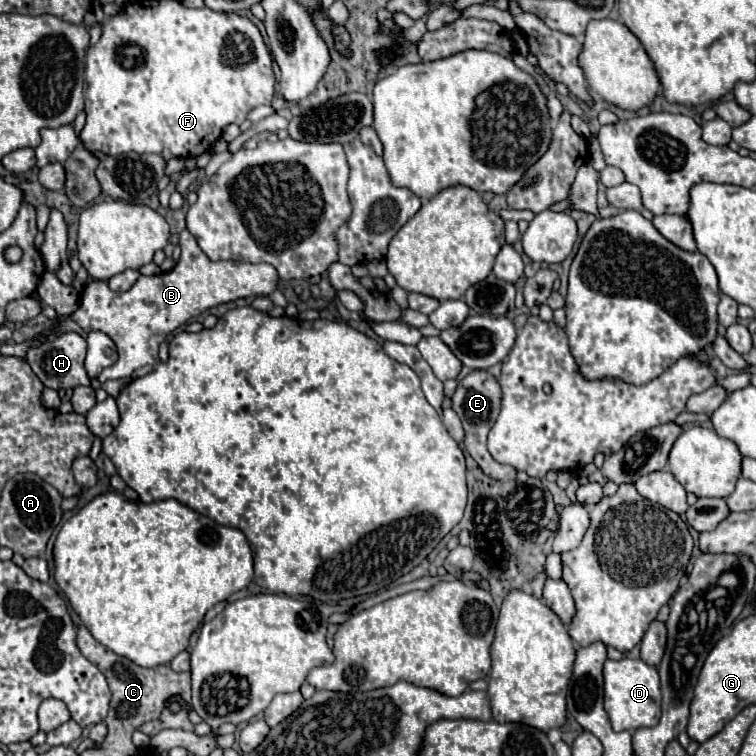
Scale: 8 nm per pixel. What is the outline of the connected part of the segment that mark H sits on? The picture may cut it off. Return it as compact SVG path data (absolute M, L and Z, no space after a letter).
M62 332L54 340L46 340L40 346L32 346L26 352L28 364L34 370L34 374L42 380L46 388L54 388L54 390L68 390L80 384L84 386L90 384L90 378L84 370L84 356L86 356L86 340L76 332Z

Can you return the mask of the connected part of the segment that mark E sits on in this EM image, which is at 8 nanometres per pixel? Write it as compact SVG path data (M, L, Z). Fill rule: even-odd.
M474 370L458 382L456 394L452 396L452 408L460 416L464 430L466 430L464 446L470 452L470 456L476 460L476 464L482 468L482 472L494 480L516 480L516 470L512 466L498 464L486 448L486 436L488 436L490 428L494 426L498 412L500 412L500 396L502 396L500 384L496 382L496 378L492 374L488 370Z

